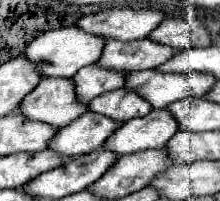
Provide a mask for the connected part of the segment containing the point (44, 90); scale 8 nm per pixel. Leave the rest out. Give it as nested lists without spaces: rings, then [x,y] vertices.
[[[42,80],[30,94],[22,98],[18,110],[28,120],[64,128],[88,108],[80,108],[80,104],[72,100],[72,80]]]

